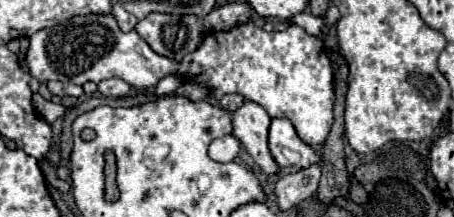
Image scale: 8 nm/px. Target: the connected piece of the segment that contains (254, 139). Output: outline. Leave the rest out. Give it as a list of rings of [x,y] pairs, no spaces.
[[[244,101],[244,105],[232,113],[232,135],[246,147],[246,151],[252,155],[252,159],[264,173],[274,175],[282,169],[272,159],[272,153],[268,149],[270,121],[270,115],[258,103]]]

